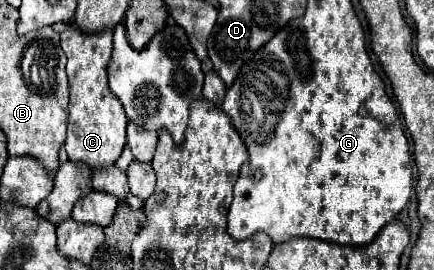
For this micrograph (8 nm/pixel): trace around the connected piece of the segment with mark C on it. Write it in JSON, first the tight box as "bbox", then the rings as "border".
{"bbox":[60,25,126,169],"border":[[[68,25],[62,33],[60,45],[68,57],[66,73],[70,81],[70,107],[68,107],[68,139],[66,153],[70,161],[88,165],[90,169],[110,167],[118,161],[126,145],[126,125],[122,103],[108,89],[106,67],[112,55],[112,31],[86,35],[76,25]]]}

